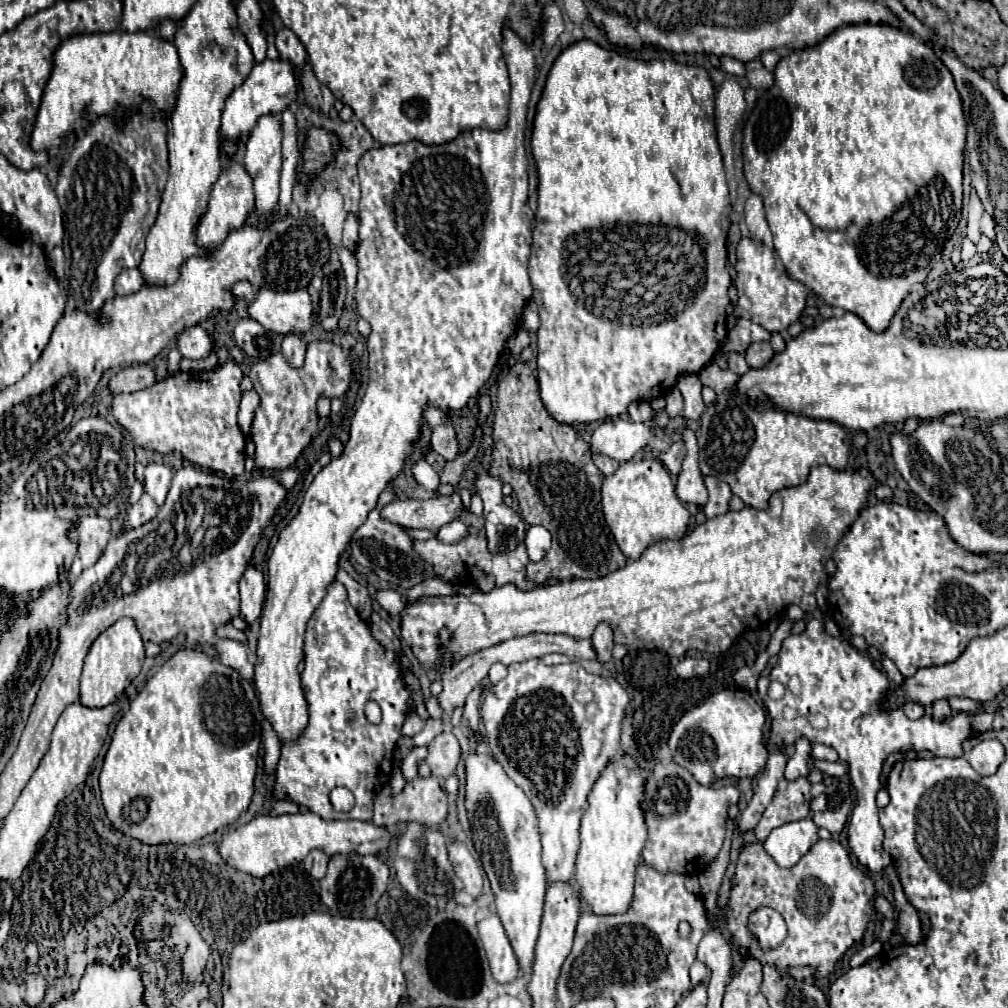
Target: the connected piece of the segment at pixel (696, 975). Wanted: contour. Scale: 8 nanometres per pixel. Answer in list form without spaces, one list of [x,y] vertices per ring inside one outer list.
[[[695,961],[690,967],[690,979],[694,986],[701,983],[709,974],[709,969],[700,961]]]

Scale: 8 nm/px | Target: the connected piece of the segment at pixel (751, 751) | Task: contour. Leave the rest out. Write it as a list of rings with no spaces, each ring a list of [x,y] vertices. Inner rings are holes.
[[[724,689],[702,705],[690,709],[672,729],[668,747],[674,761],[688,769],[696,781],[710,787],[712,781],[724,777],[754,777],[764,769],[768,751],[762,739],[762,729],[766,723],[766,711],[758,705],[748,691]]]

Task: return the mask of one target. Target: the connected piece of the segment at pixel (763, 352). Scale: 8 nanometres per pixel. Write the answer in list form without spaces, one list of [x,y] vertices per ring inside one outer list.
[[[756,341],[756,343],[748,345],[744,357],[750,367],[764,367],[766,361],[772,359],[772,355],[774,355],[774,351],[772,351],[770,341]]]

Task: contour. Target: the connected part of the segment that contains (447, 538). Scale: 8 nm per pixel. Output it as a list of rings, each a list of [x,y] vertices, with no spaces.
[[[456,519],[436,531],[436,539],[444,541],[444,543],[456,543],[456,541],[462,541],[464,537],[468,537],[468,527],[460,519]]]

